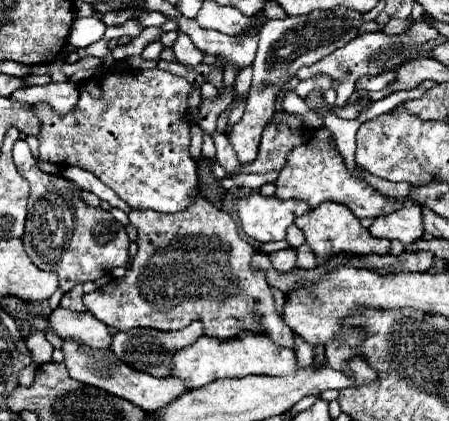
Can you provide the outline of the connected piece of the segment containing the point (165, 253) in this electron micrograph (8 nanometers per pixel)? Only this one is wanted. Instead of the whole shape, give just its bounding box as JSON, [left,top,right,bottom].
[83,193,297,351]

